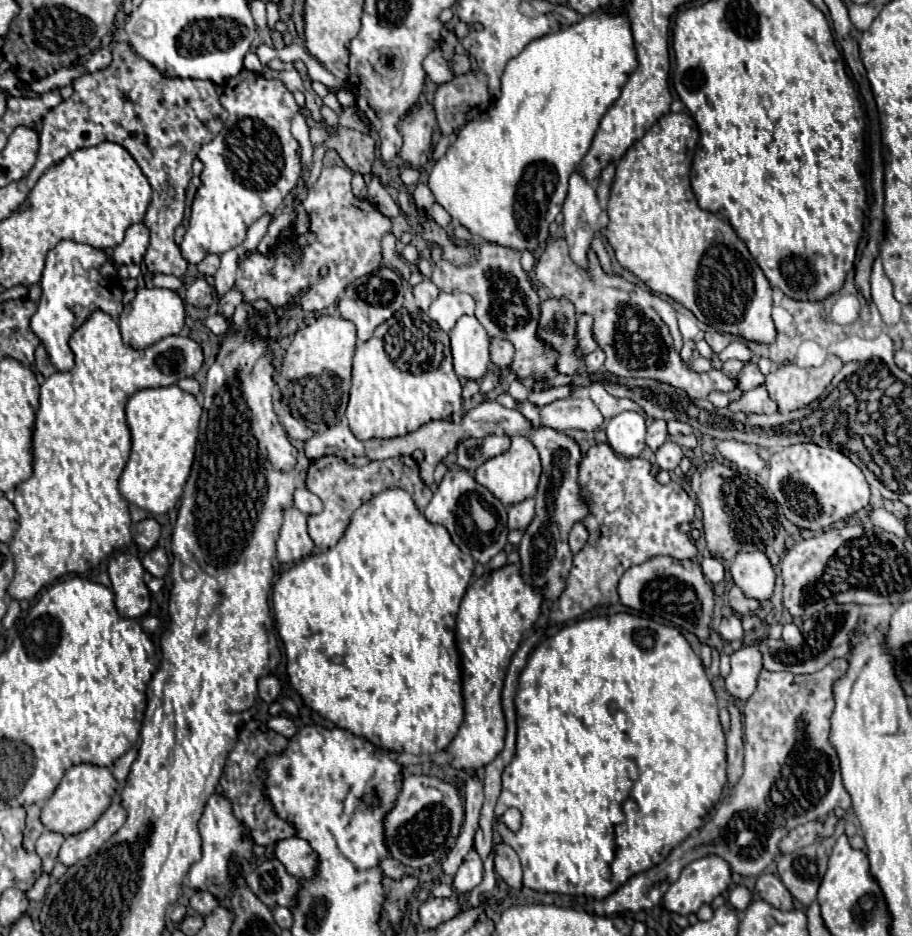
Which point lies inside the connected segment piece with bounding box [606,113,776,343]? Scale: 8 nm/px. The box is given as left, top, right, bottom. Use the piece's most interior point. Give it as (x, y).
(658, 232)

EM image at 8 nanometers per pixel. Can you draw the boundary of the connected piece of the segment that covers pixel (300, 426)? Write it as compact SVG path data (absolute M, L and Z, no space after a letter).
M284 415L284 417L280 417L280 423L282 423L282 427L286 429L288 437L292 437L292 439L306 441L306 439L310 439L310 437L314 435L314 433L304 425L304 421L294 419L292 415Z

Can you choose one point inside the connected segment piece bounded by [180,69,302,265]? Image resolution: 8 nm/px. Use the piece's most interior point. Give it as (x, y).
(253, 163)

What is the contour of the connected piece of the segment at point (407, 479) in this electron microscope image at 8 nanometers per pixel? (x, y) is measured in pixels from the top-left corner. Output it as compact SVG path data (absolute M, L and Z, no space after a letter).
M326 455L326 457L310 463L306 487L314 495L318 495L324 503L322 513L308 517L308 533L310 533L312 541L316 543L316 547L322 551L328 547L334 547L340 541L346 527L350 525L352 513L362 503L370 501L374 495L382 493L388 487L406 489L414 497L414 503L418 505L418 509L424 509L432 499L432 491L420 479L418 463L412 457L394 457L394 459L384 459L384 461L372 461L364 467L352 467L352 465L348 465L346 459L342 459L338 455Z

